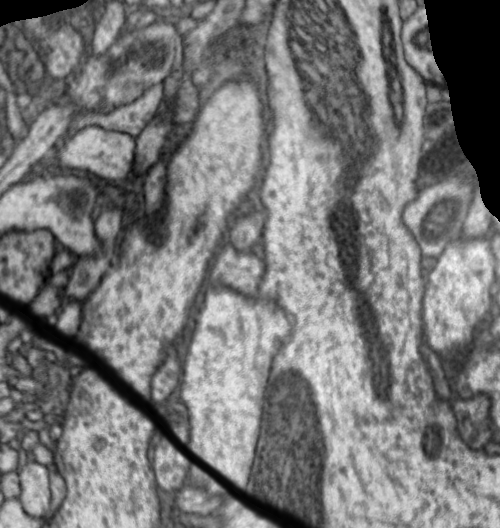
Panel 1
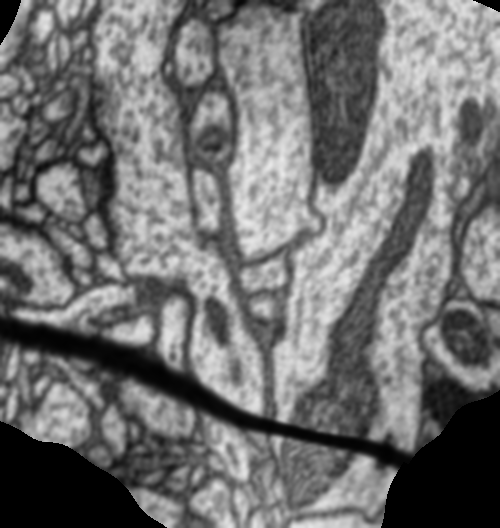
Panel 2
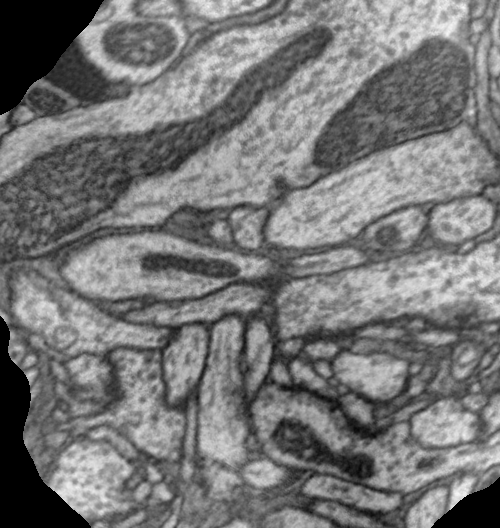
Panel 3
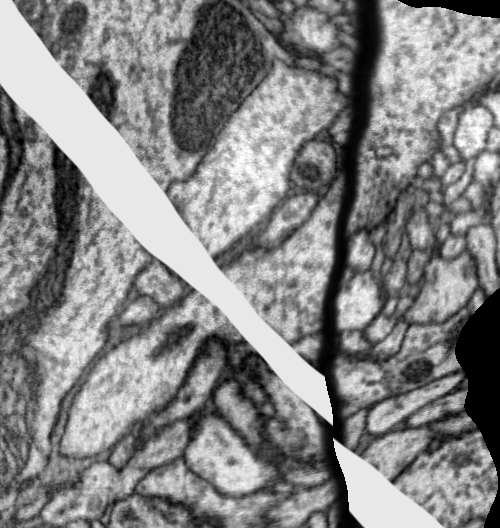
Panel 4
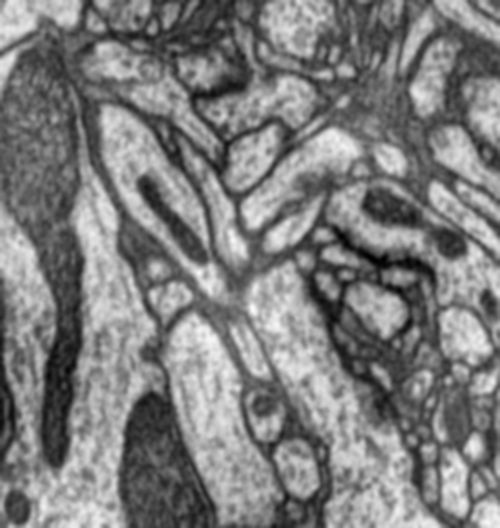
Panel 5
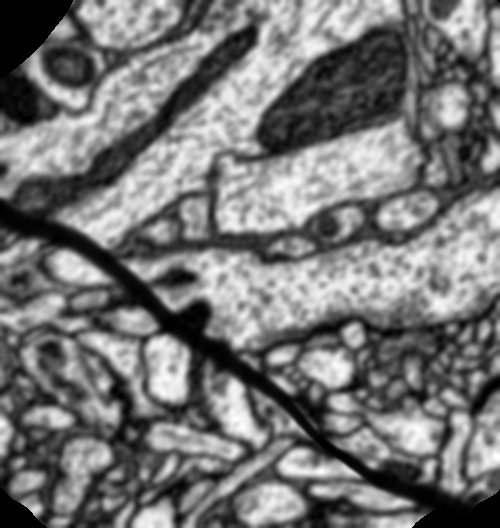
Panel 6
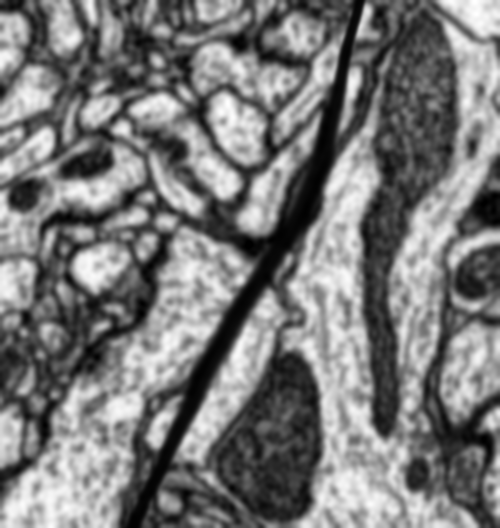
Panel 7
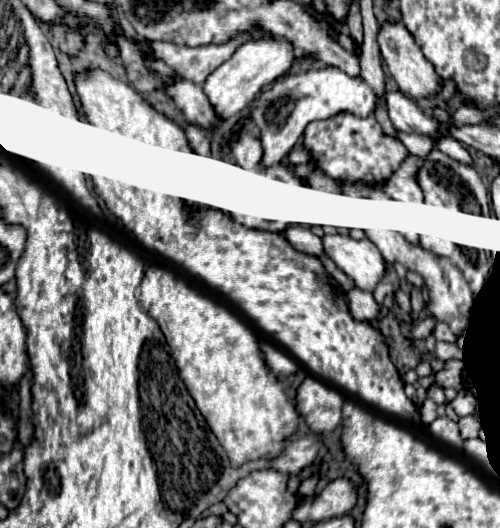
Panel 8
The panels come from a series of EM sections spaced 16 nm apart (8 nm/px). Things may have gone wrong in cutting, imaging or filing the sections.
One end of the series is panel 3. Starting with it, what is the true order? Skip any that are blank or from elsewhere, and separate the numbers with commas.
3, 5, 7, 2, 4, 6, 1, 8

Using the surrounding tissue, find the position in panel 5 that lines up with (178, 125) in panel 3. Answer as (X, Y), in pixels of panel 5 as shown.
(51, 282)

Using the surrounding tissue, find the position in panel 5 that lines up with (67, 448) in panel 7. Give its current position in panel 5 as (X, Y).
(396, 494)

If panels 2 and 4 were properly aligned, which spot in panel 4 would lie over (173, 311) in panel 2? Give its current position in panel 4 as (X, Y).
(214, 356)

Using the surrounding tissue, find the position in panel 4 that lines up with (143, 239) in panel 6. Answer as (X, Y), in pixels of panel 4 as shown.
(126, 326)

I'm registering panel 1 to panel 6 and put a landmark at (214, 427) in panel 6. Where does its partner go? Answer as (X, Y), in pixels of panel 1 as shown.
(25, 179)

